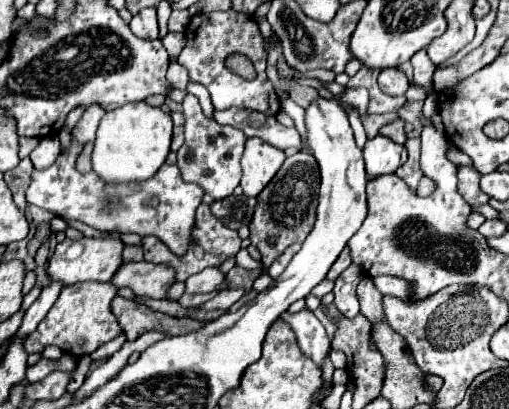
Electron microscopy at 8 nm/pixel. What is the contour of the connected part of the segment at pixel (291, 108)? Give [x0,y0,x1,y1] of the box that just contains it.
[283,98,309,149]

